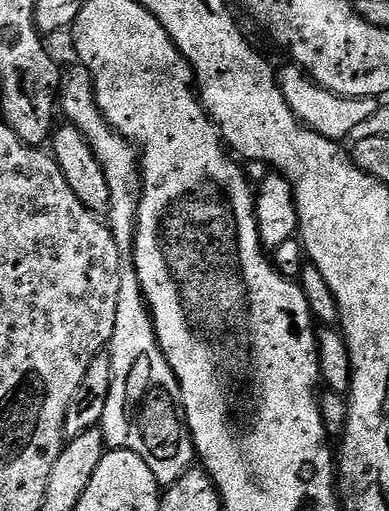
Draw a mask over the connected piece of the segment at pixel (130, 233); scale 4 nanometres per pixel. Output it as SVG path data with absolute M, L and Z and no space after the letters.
M73 62L69 72L64 73L59 89L59 108L70 125L78 128L87 138L93 153L99 158L103 166L103 174L107 178L109 187L109 210L107 223L113 229L115 242L122 246L133 243L137 231L137 207L141 201L141 162L136 147L105 120L105 115L97 105L97 95L93 89L93 80L89 72L79 62Z

